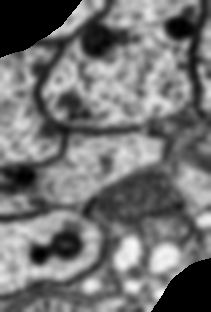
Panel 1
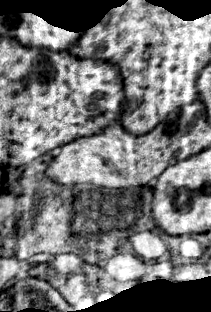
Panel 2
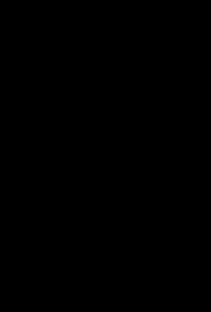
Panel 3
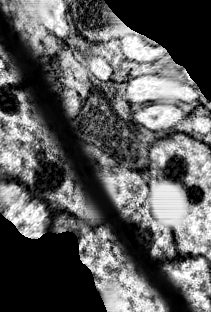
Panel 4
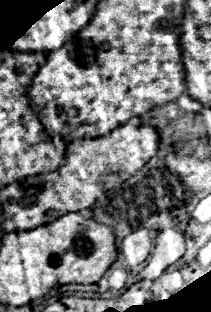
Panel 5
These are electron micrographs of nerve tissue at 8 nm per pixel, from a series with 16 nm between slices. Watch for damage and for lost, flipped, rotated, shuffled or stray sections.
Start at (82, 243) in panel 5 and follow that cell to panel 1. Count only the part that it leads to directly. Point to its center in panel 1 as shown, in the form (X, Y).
(58, 246)

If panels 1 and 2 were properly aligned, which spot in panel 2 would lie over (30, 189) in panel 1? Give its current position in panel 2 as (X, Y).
(173, 141)

